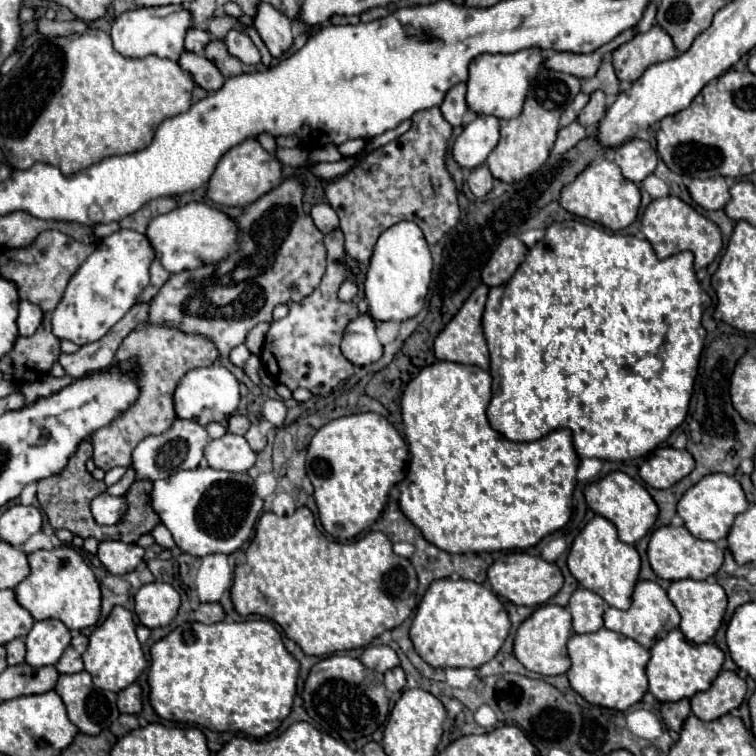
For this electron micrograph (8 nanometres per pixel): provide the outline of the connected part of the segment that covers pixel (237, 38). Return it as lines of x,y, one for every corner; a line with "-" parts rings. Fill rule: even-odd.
231,30
229,36
225,38
225,44
229,48
229,52
239,58
245,64
259,64
261,62
261,54
257,50
257,46
251,42
251,38
243,32

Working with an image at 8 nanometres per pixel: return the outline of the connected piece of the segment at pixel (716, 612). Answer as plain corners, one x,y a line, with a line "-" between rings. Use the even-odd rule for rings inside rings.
677,580
677,582
671,582
667,594
669,594
669,600
675,604
675,608
681,614
679,628
685,634
685,638
693,644
709,642
715,636
715,632
719,630
719,626
723,622
723,616
725,616
725,608
727,608
725,590
717,582

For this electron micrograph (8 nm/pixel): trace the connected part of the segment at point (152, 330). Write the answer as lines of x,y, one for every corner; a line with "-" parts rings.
143,322
137,330
133,330
121,342
111,366
117,368
121,374
137,372
135,380
139,384
139,396
135,404
127,408
127,412
117,416
109,426
99,428
89,436
95,466
105,472
117,466
131,466
131,452
135,450
135,446
147,436
167,432
167,428
171,428
173,420
177,418
173,408
173,390
181,376
191,368
211,366
217,356
219,354
215,344
203,336
187,336
175,328
149,322

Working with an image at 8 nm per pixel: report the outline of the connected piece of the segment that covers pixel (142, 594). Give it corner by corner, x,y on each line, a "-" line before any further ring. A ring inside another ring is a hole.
151,582
135,594
135,614
147,628
167,626
181,606
179,592
165,582

